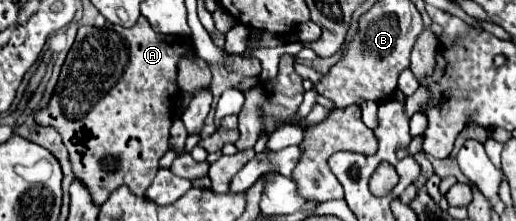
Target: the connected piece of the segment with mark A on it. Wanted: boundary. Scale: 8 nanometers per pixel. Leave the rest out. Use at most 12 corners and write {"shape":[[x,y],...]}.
{"shape":[[78,28],[48,110],[96,204],[150,188],[190,38]]}

